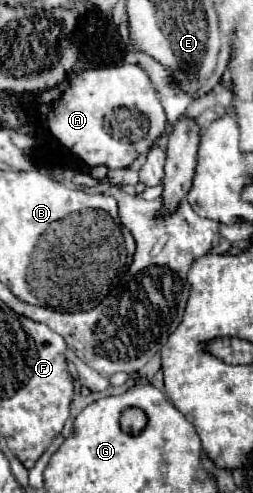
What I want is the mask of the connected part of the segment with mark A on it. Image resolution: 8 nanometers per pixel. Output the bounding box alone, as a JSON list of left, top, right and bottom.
[38,64,166,168]

